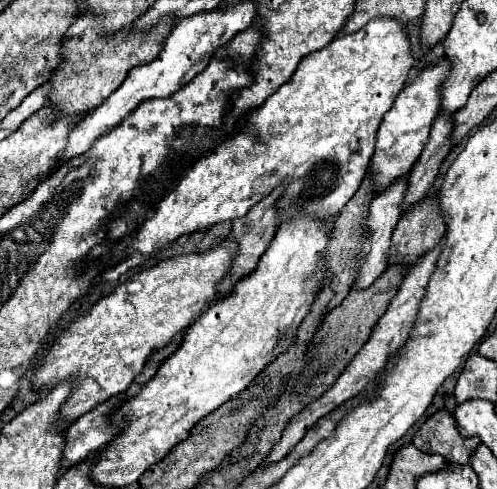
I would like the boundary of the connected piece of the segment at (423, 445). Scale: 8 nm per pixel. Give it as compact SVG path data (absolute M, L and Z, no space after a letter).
M439 411L431 415L419 427L413 443L423 453L443 455L453 465L467 465L473 451L481 445L477 437L469 437L469 439L461 437L453 415L449 415L447 411Z

